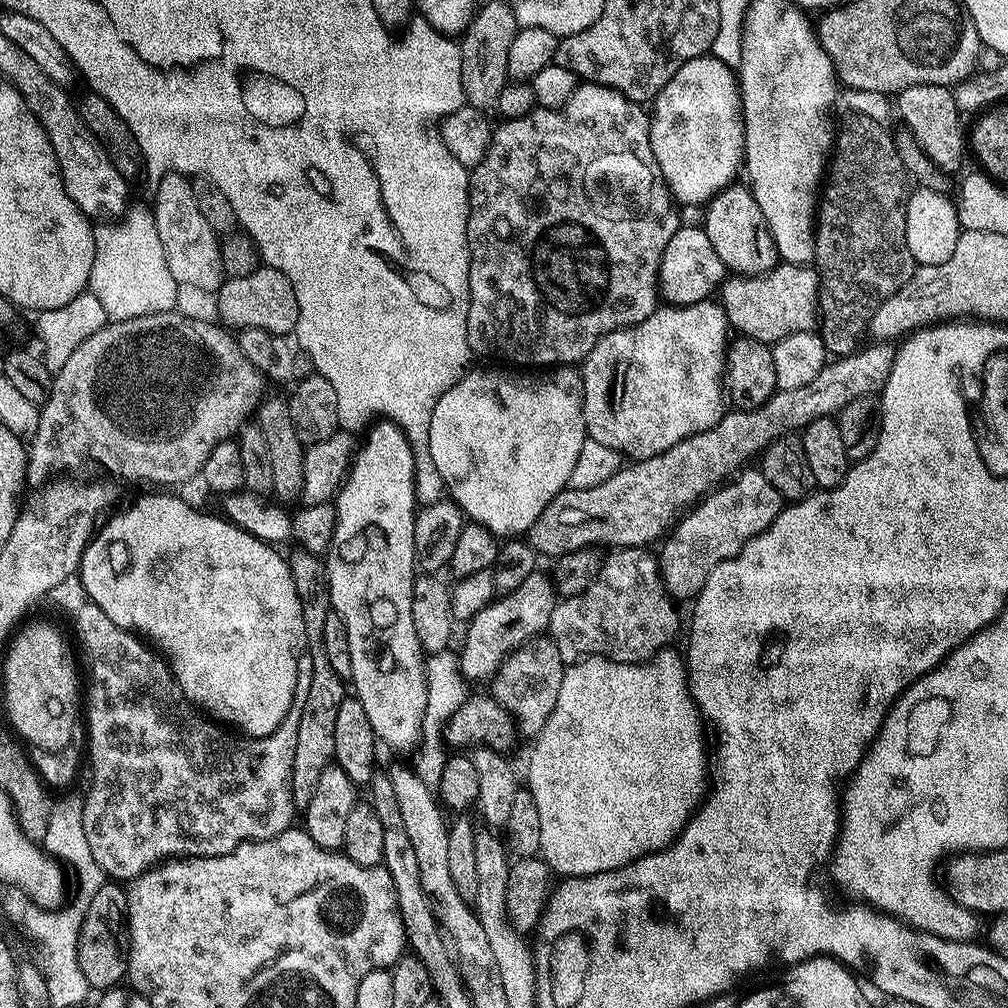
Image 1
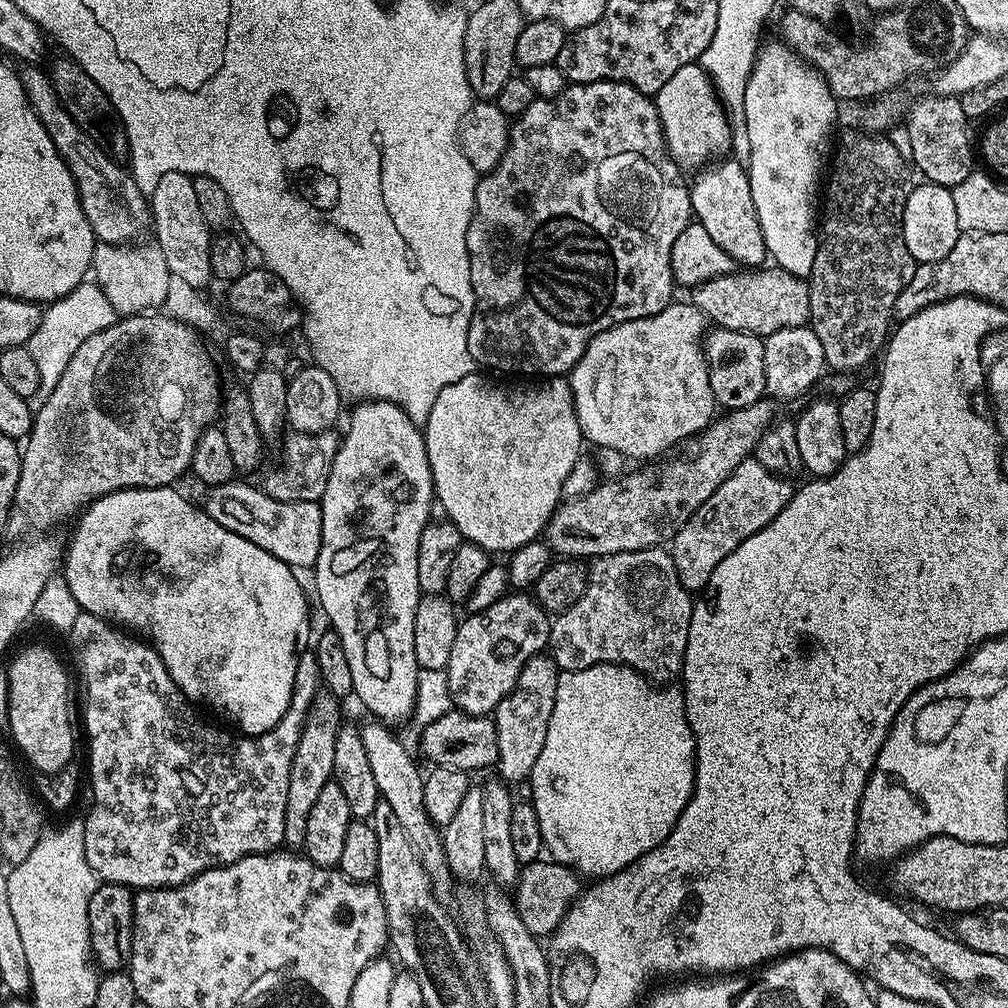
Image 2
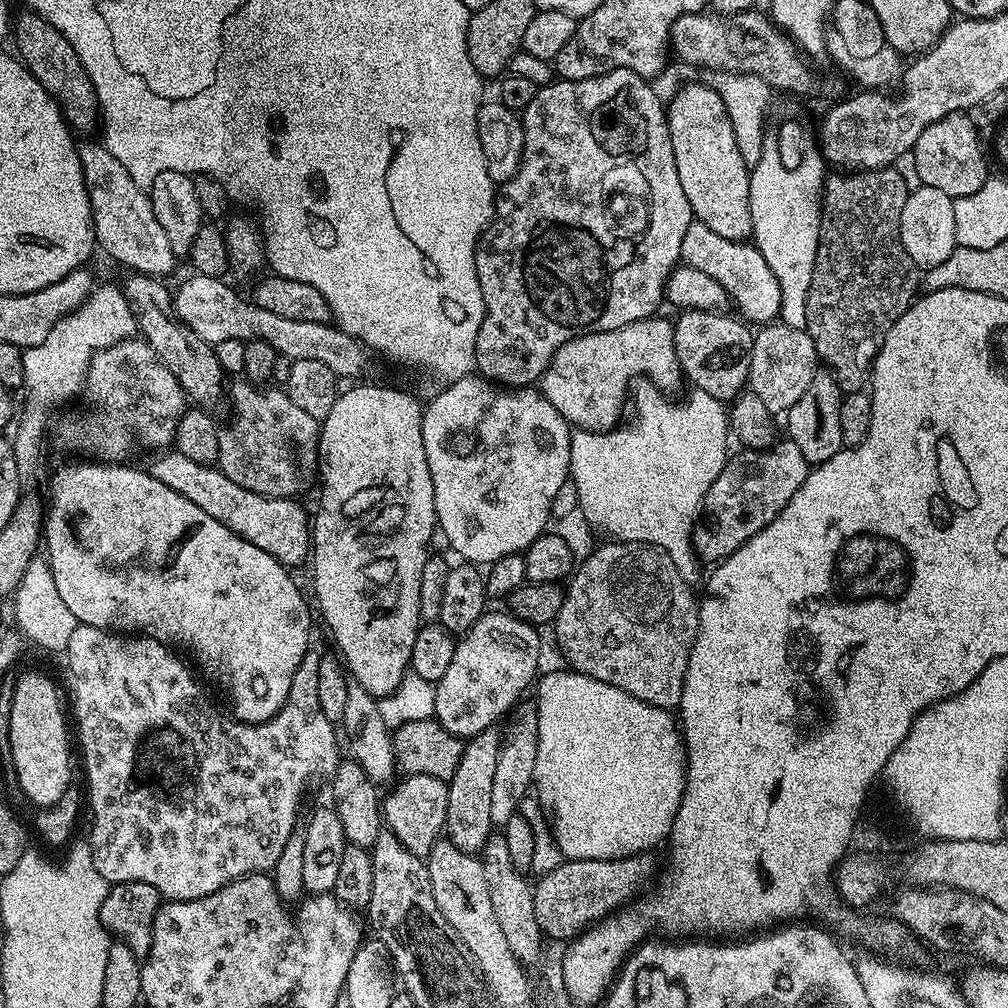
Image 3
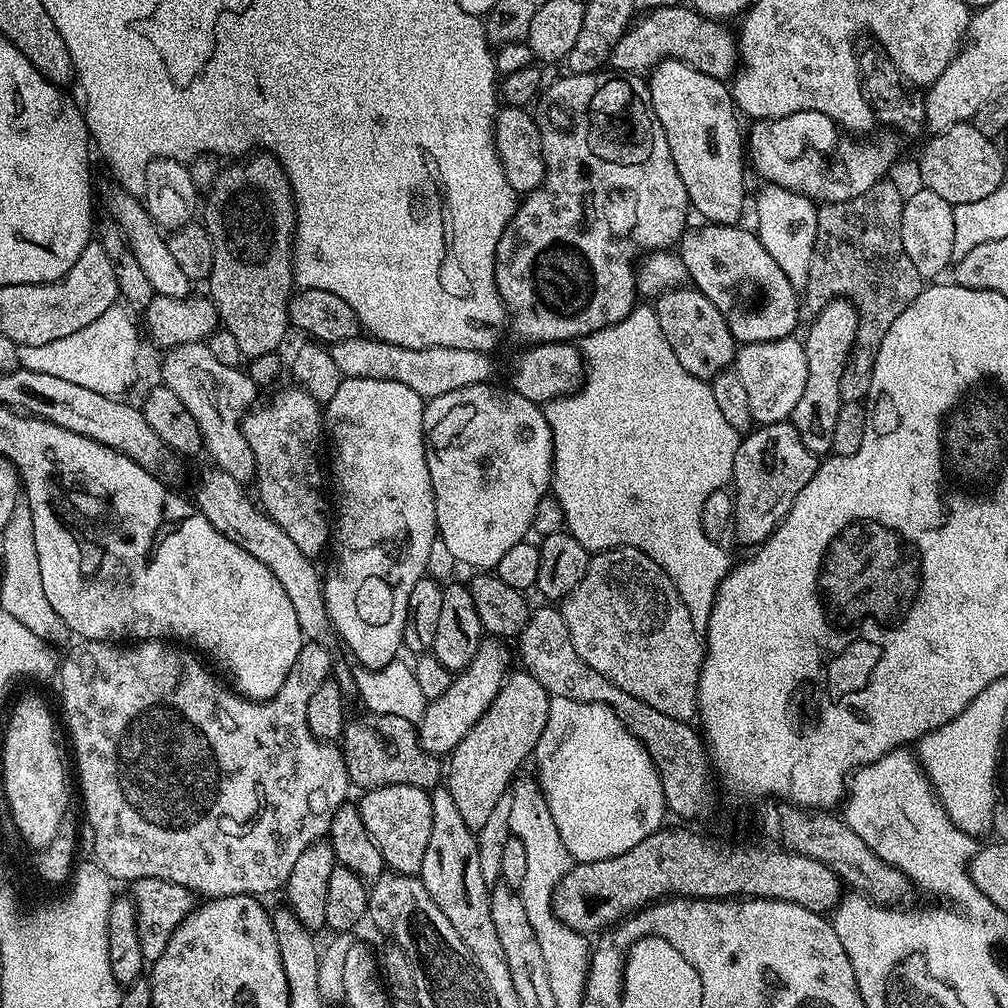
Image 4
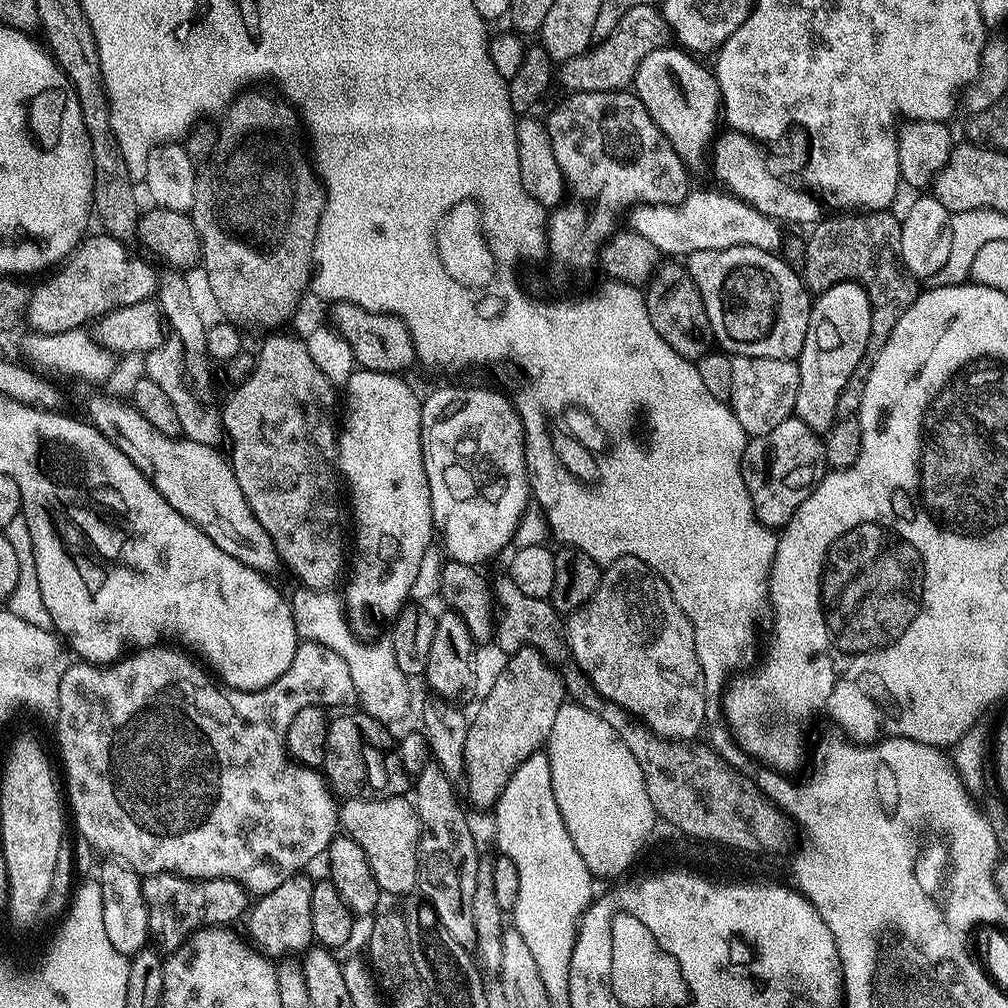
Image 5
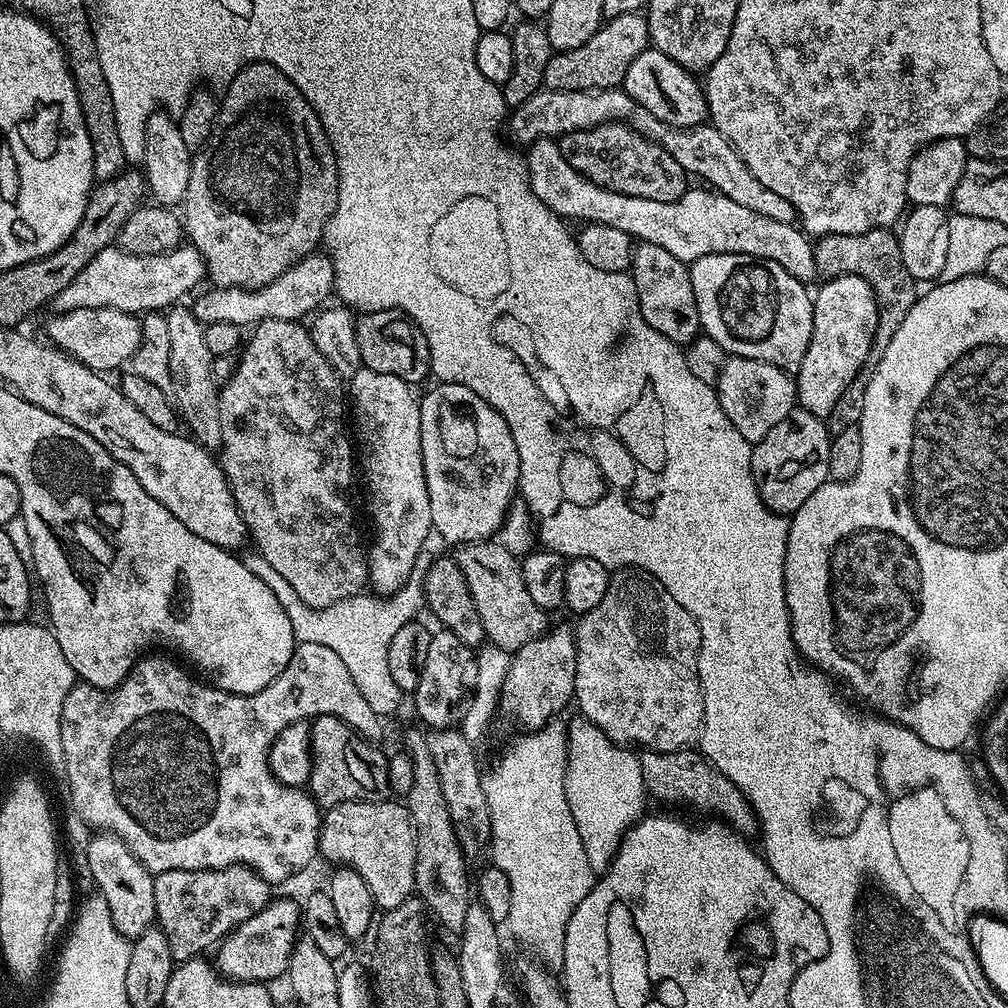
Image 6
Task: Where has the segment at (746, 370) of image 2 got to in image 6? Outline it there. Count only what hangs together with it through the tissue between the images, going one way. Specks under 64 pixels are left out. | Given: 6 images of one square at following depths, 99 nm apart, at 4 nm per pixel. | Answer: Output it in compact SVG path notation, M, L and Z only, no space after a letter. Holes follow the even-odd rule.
M640 242L633 247L630 275L638 290L642 318L646 318L648 325L658 330L658 334L681 346L691 344L702 332L698 302L694 302L694 286L688 270L689 265L685 261L674 258L674 254L670 254L670 250L662 250L662 246Z

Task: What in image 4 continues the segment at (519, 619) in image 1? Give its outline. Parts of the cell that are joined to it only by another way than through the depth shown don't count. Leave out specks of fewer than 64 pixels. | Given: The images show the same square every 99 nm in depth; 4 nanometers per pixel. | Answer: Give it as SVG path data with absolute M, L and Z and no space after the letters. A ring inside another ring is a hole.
M485 639L470 666L453 679L450 690L446 690L442 698L428 702L418 721L418 739L431 756L444 758L451 754L458 742L462 742L462 738L470 734L470 728L486 714L486 710L490 710L490 706L498 698L510 667L508 668L503 650L496 644L499 643L495 639Z

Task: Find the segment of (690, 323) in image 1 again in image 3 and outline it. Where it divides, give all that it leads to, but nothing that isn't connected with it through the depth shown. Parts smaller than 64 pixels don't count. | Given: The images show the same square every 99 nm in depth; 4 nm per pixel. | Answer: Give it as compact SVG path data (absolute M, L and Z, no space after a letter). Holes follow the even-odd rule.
M656 319L639 320L618 330L588 332L585 336L574 337L554 354L550 366L538 381L539 391L569 425L585 432L613 431L621 423L624 399L627 396L629 399L633 382L647 378L657 388L669 390L682 380L674 350L673 321Z

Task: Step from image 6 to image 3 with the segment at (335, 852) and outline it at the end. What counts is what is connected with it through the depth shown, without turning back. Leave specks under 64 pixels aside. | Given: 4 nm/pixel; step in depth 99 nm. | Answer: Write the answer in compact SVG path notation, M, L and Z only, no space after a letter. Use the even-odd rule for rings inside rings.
M430 774L405 775L400 785L391 789L392 793L382 800L382 820L391 831L399 836L408 849L416 856L424 858L431 852L437 840L445 831L446 810L448 809L447 783Z

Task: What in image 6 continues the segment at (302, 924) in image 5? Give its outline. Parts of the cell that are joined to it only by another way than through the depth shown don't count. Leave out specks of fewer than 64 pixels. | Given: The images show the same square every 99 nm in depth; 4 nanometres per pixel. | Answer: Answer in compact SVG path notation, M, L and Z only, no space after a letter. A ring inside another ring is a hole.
M273 898L254 918L246 918L228 933L215 949L214 967L225 980L237 982L269 982L288 971L290 954L302 932L302 908L292 900Z

